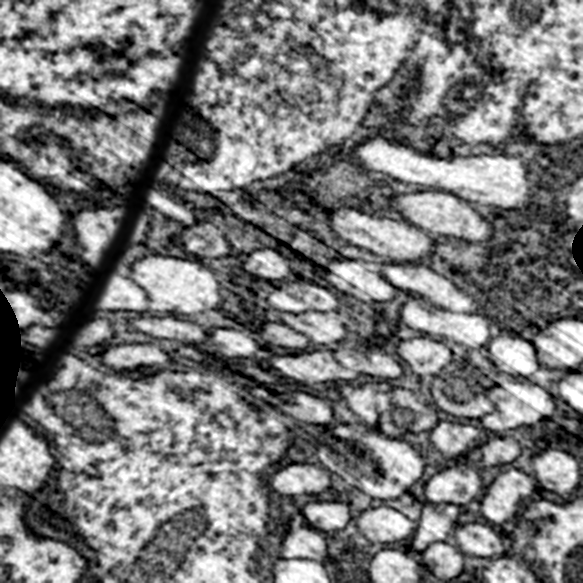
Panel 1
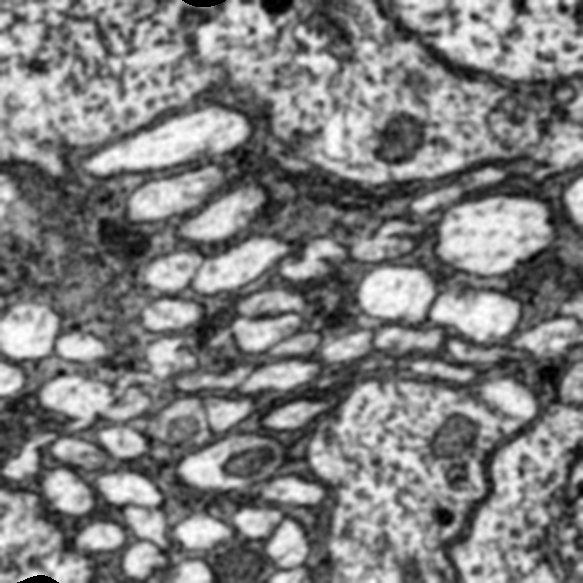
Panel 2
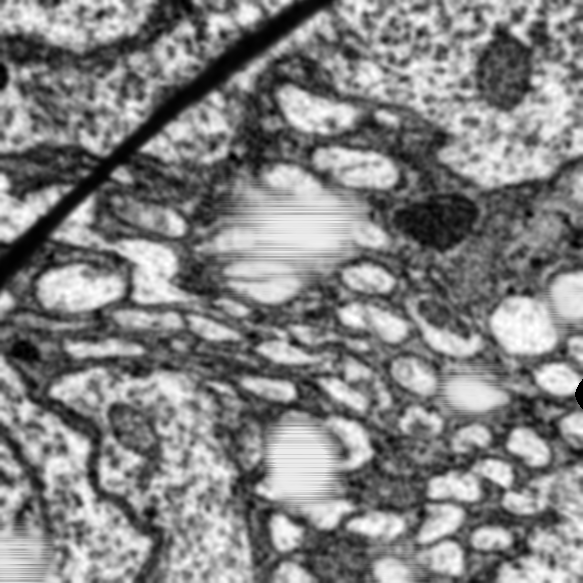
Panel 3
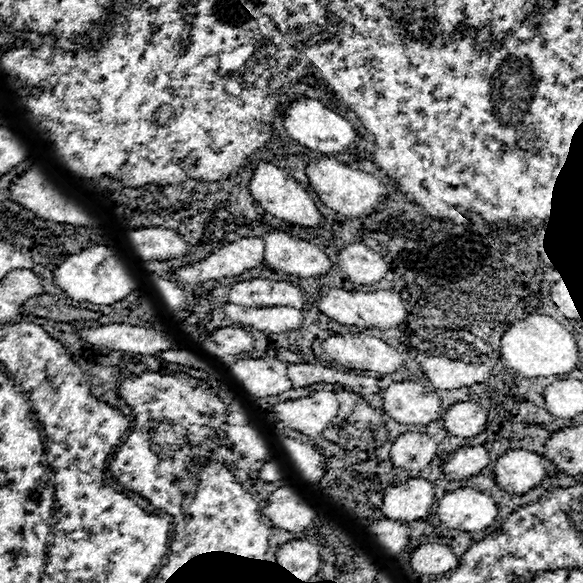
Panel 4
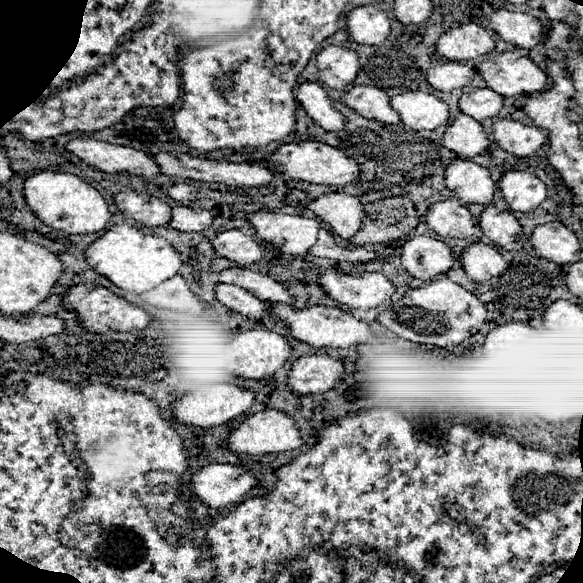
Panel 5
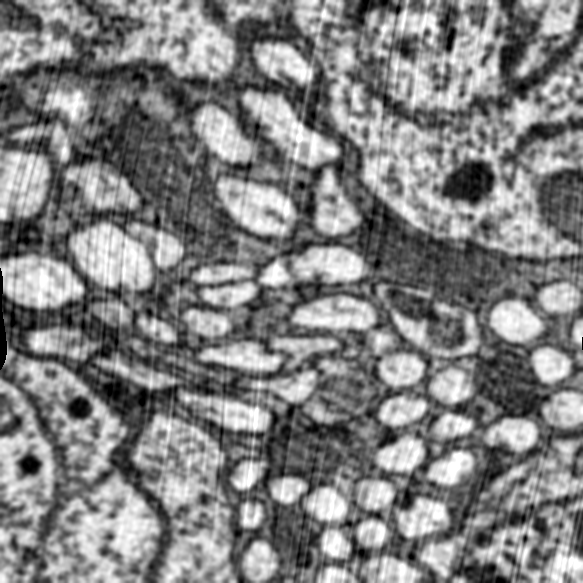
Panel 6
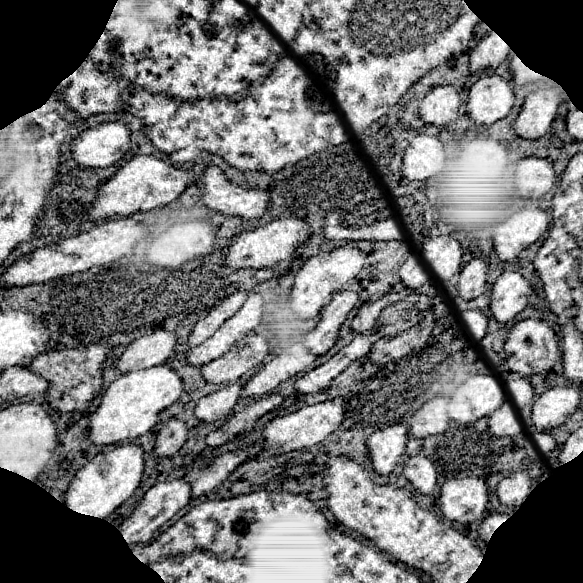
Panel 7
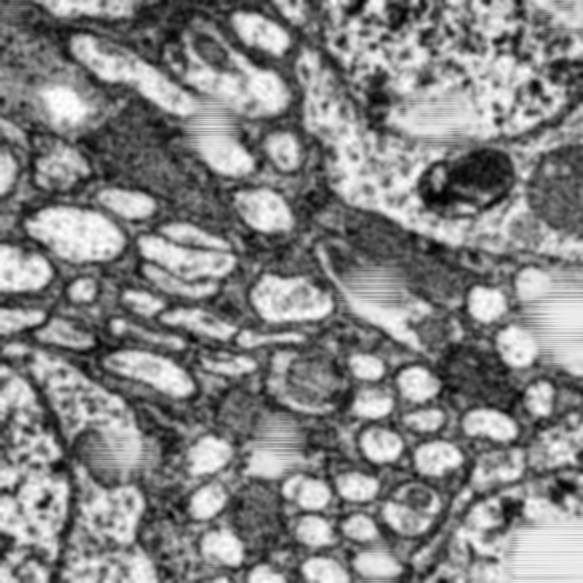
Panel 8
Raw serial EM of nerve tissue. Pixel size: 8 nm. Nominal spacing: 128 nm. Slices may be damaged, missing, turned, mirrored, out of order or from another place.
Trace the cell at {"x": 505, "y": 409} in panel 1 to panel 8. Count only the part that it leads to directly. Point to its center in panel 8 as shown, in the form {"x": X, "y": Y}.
{"x": 418, "y": 384}

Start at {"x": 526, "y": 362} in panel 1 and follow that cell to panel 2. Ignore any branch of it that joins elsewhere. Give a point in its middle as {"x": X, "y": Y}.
{"x": 83, "y": 347}

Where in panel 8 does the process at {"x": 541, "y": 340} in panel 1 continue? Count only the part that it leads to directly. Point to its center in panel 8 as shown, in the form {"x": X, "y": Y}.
{"x": 487, "y": 304}

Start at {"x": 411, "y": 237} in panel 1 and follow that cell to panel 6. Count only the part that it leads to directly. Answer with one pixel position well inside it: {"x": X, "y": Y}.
{"x": 218, "y": 128}

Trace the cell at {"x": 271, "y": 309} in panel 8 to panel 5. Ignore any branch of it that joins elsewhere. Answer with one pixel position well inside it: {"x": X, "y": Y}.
{"x": 365, "y": 291}

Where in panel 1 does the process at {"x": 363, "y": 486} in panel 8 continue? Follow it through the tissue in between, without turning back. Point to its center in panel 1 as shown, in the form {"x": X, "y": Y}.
{"x": 437, "y": 522}

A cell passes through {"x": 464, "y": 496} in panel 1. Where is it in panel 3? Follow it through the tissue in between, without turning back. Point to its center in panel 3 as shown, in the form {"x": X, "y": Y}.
{"x": 463, "y": 486}

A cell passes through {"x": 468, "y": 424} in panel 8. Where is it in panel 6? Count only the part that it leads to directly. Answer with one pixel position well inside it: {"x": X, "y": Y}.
{"x": 512, "y": 435}

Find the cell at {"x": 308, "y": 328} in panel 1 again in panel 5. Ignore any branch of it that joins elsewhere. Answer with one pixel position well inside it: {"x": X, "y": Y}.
{"x": 270, "y": 287}

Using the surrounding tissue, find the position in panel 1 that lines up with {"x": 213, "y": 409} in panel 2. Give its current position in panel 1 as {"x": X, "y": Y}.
{"x": 363, "y": 389}

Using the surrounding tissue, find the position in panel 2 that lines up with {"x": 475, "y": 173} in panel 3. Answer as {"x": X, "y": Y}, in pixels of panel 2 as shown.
{"x": 92, "y": 186}

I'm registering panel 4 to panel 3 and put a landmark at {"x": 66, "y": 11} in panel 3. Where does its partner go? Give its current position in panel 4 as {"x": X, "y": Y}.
{"x": 60, "y": 41}

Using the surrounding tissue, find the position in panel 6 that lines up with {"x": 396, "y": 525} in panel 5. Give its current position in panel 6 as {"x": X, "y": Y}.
{"x": 471, "y": 122}

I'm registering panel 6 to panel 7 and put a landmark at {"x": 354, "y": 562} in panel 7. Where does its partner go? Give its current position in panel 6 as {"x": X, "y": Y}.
{"x": 125, "y": 508}

